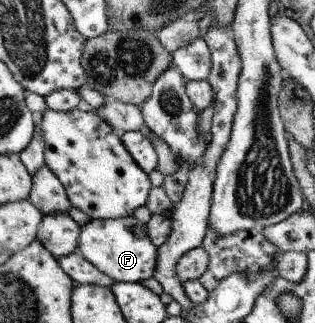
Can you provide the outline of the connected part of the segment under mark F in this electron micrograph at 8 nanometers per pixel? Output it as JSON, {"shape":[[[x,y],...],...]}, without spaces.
{"shape":[[[133,216],[110,220],[91,219],[80,229],[81,254],[116,283],[141,283],[146,278],[153,277],[154,270],[157,269],[159,250],[151,242],[146,224]]]}

